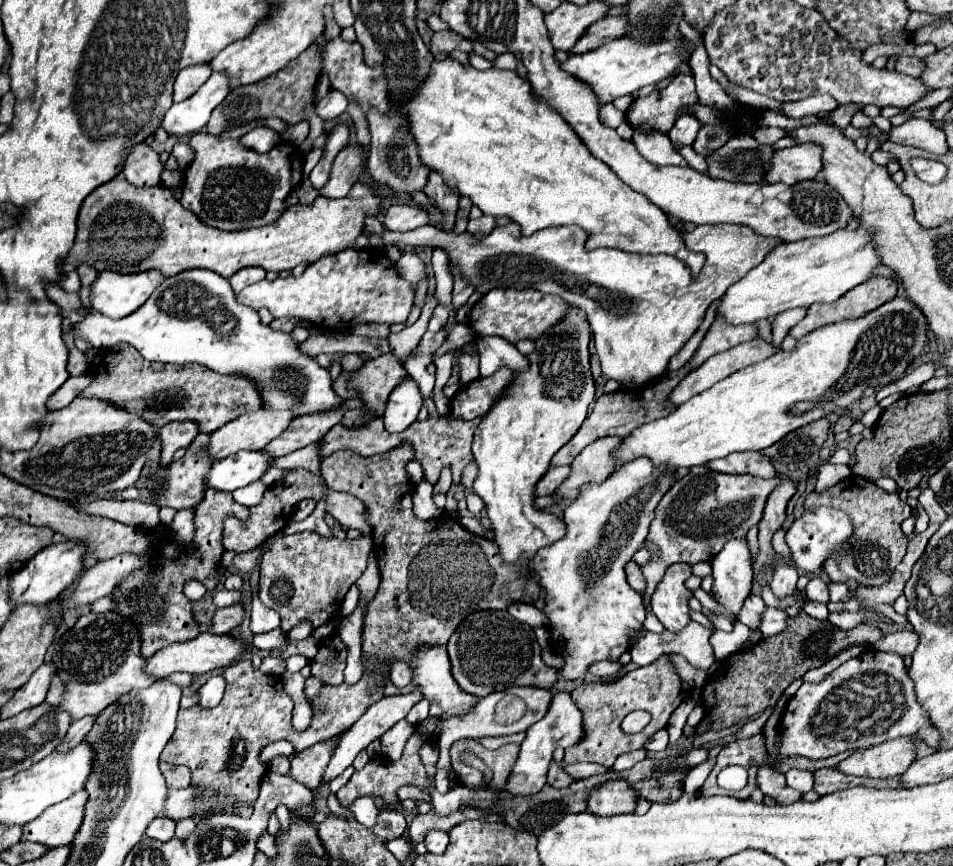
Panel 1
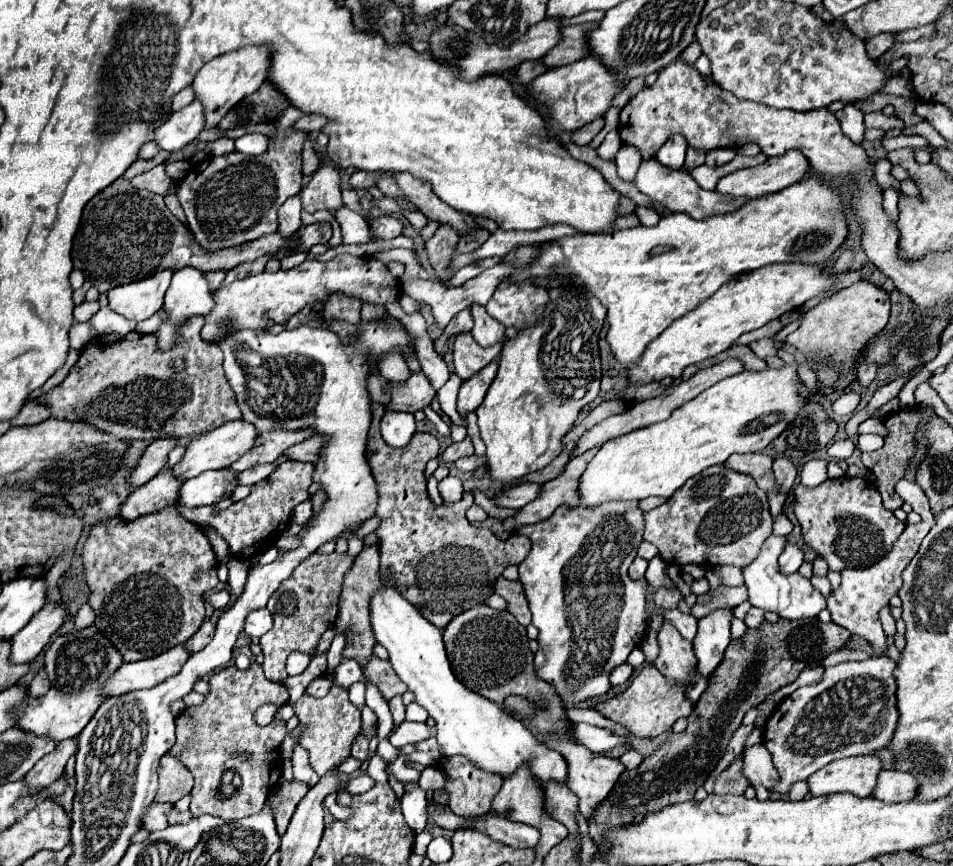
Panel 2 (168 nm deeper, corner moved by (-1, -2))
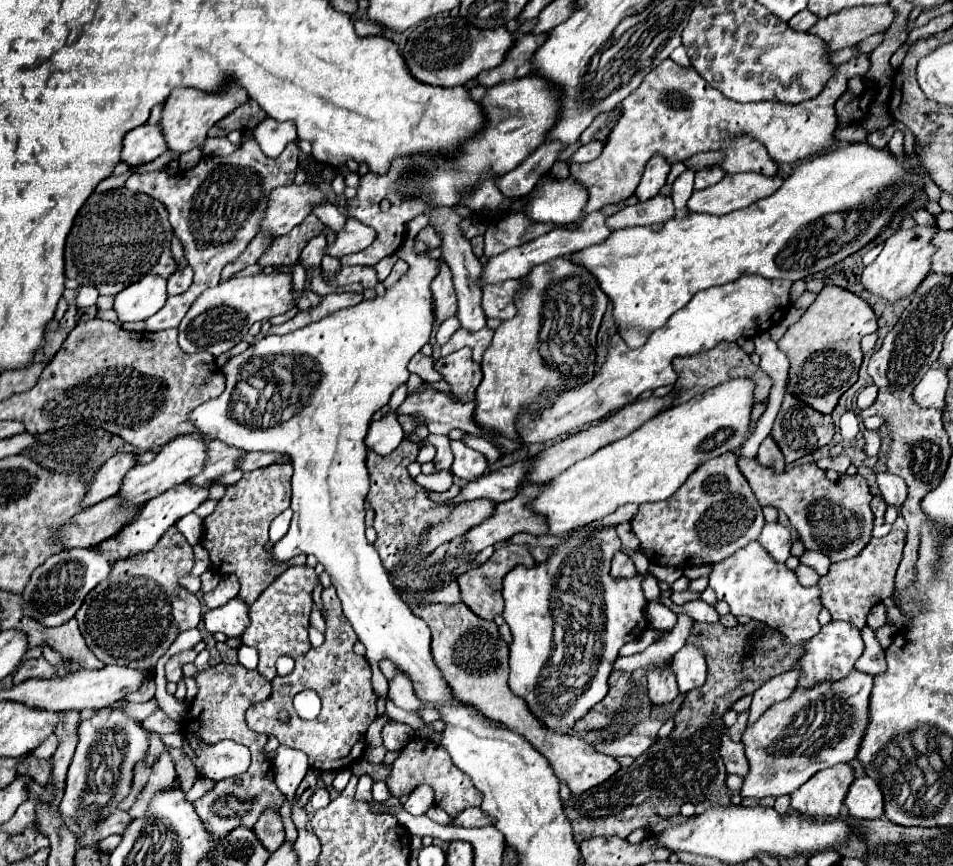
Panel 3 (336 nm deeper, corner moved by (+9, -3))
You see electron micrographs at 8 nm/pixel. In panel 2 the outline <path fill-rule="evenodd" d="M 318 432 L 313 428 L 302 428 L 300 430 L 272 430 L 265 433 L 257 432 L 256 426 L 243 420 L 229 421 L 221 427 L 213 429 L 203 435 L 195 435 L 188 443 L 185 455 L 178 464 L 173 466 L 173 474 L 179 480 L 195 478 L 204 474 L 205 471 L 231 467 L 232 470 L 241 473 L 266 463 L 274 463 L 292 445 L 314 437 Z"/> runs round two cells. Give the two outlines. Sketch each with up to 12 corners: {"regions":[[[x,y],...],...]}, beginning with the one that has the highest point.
{"regions":[[[243,420],[195,435],[173,466],[179,480],[230,467],[259,432]],[[313,428],[259,433],[253,449],[232,463],[241,473],[274,463],[292,445],[314,437]]]}

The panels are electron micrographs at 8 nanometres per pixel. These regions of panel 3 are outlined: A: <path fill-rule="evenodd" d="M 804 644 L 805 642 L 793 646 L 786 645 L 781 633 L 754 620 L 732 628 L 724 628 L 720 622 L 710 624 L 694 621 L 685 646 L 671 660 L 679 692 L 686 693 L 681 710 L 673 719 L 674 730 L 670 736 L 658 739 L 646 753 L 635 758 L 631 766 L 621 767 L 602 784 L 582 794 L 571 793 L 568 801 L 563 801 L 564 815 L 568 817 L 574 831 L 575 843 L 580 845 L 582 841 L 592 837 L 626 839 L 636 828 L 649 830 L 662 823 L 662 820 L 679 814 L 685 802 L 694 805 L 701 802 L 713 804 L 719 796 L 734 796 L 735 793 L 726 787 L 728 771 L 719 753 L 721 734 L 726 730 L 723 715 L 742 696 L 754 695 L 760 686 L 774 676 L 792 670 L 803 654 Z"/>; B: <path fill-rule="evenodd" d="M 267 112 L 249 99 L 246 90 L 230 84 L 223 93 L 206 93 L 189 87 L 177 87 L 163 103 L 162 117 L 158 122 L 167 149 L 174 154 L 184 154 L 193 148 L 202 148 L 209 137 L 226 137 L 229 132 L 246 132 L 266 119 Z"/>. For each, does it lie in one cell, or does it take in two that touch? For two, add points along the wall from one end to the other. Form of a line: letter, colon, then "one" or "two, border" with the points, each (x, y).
A: two, border (685, 645), (695, 645), (702, 652), (706, 665), (703, 684), (686, 693)
B: two, border (249, 99), (222, 117), (207, 132), (207, 136)

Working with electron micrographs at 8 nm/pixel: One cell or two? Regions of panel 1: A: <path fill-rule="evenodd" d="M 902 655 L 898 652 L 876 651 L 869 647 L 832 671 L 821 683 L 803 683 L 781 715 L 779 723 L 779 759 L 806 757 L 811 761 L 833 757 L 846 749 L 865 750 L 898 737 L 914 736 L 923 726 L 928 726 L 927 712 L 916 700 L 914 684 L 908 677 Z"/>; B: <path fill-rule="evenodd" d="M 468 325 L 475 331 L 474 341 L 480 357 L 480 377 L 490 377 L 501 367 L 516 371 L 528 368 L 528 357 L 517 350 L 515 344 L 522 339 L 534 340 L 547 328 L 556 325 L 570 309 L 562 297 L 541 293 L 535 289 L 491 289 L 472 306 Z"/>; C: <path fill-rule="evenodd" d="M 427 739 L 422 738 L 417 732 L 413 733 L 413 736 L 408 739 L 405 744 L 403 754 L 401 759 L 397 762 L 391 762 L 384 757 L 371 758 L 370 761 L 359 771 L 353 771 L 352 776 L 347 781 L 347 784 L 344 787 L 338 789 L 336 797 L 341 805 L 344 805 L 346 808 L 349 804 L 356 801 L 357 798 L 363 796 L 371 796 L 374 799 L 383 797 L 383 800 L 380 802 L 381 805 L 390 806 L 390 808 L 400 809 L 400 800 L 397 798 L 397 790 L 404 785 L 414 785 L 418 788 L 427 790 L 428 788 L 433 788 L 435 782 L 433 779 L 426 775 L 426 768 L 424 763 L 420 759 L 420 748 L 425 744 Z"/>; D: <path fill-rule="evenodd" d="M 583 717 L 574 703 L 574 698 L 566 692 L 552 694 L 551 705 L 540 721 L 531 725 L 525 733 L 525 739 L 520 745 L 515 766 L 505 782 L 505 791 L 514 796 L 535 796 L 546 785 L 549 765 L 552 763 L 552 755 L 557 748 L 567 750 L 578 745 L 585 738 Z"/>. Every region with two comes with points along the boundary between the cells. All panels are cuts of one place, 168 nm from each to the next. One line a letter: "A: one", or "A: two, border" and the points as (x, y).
A: one
B: two, border (475, 333), (497, 334), (514, 344)
C: one
D: one

